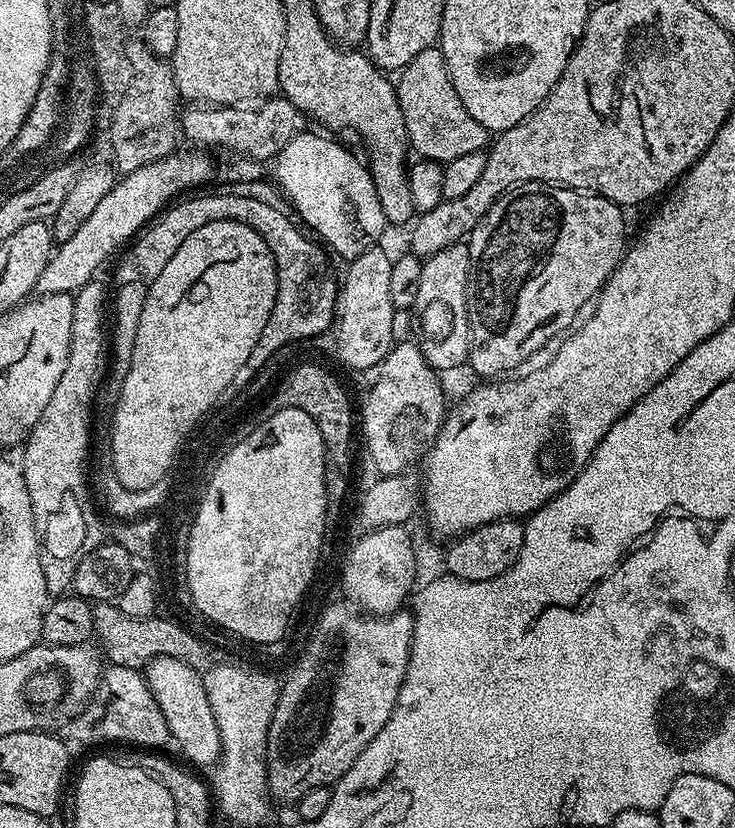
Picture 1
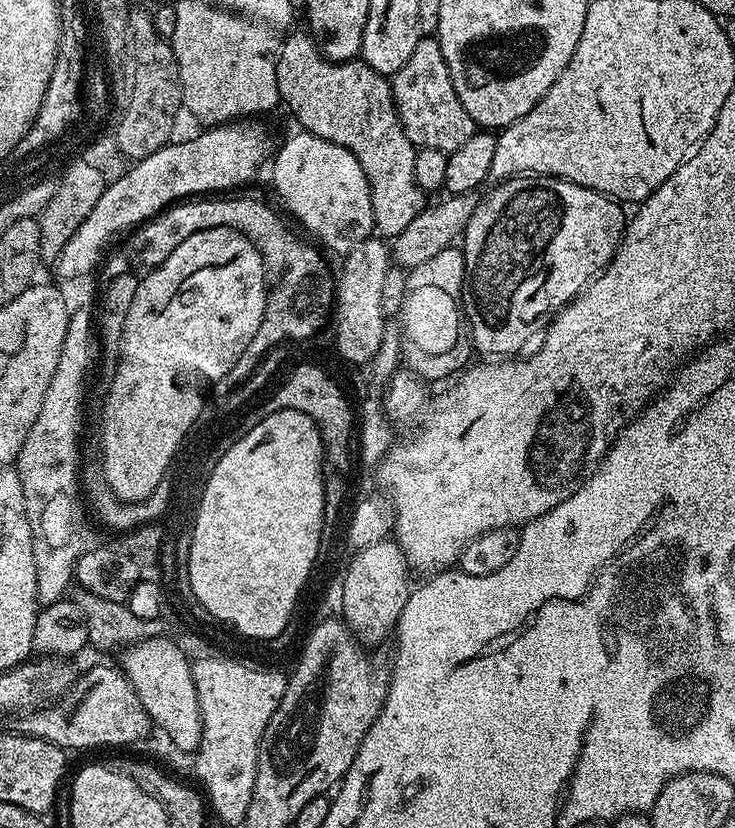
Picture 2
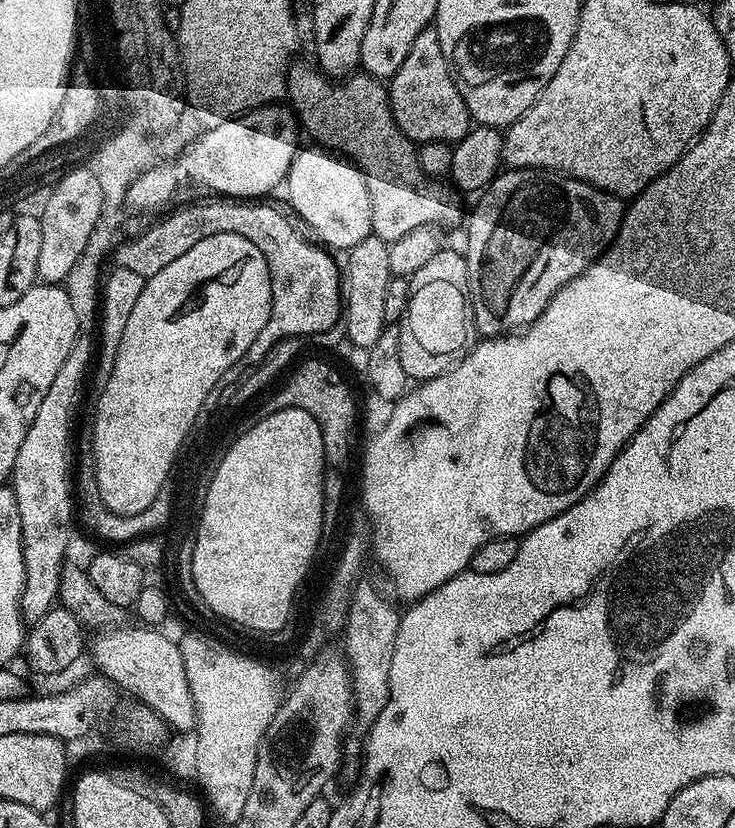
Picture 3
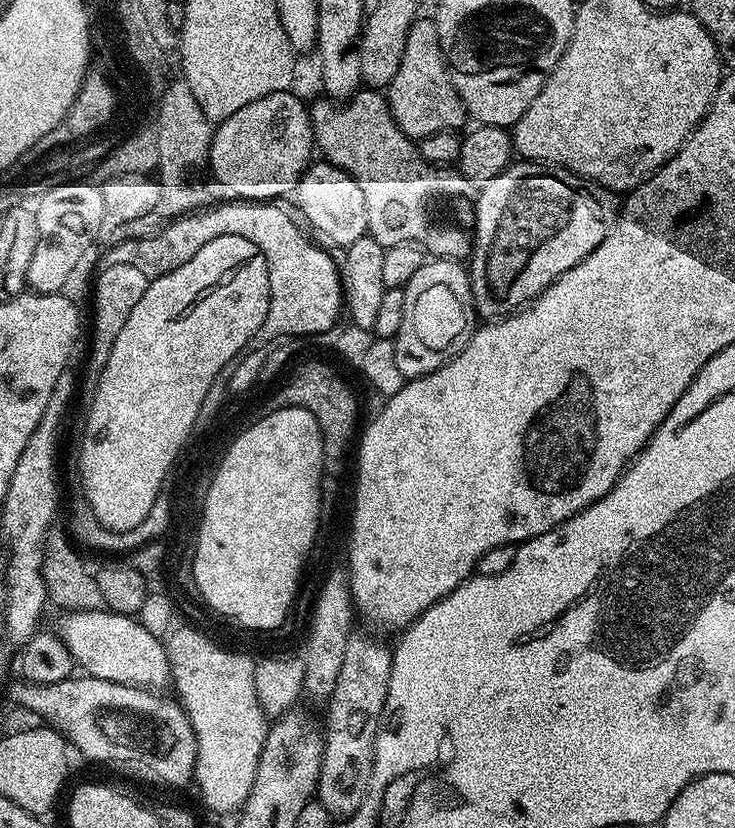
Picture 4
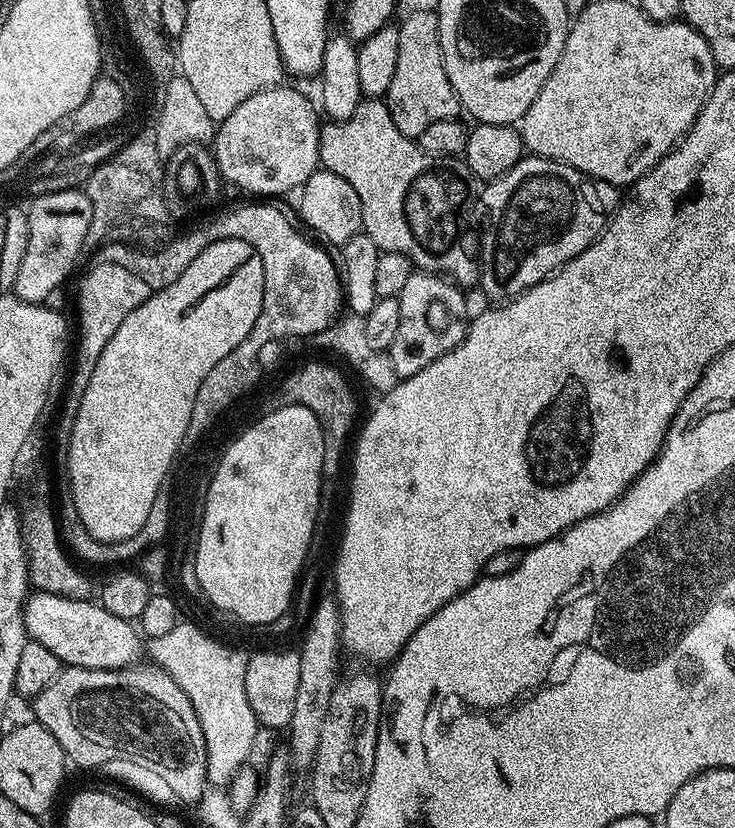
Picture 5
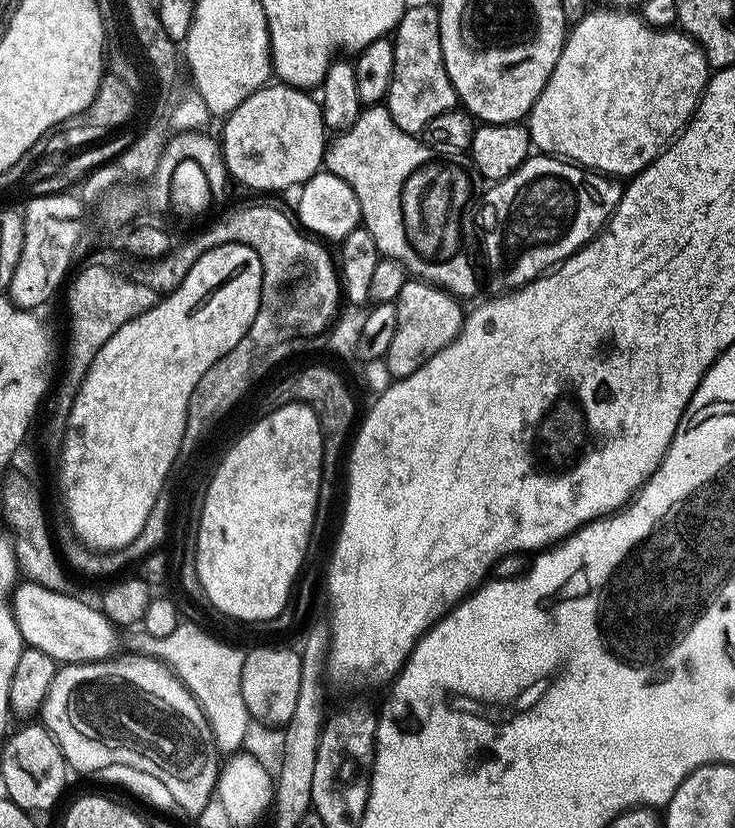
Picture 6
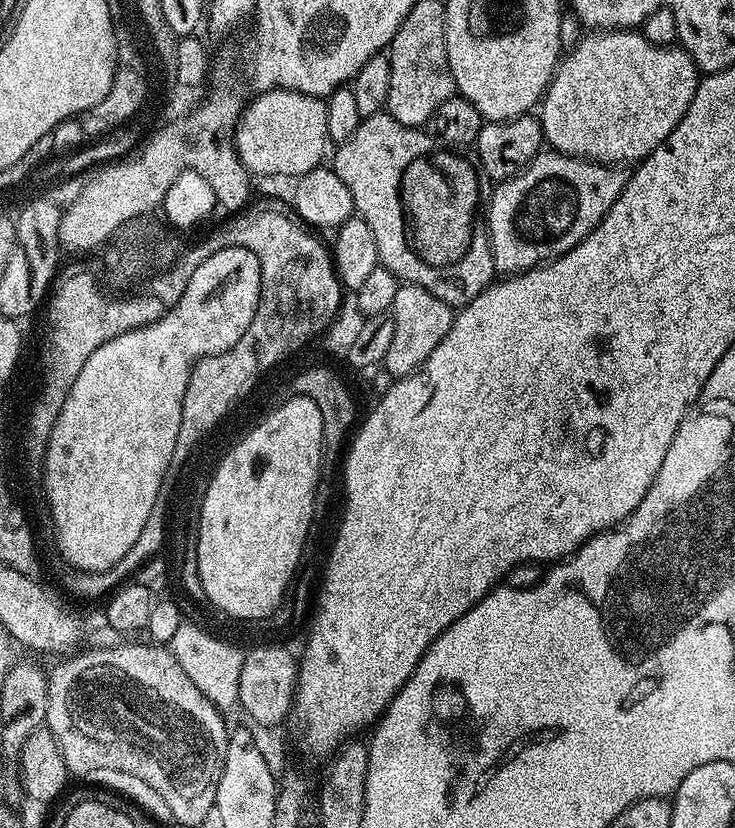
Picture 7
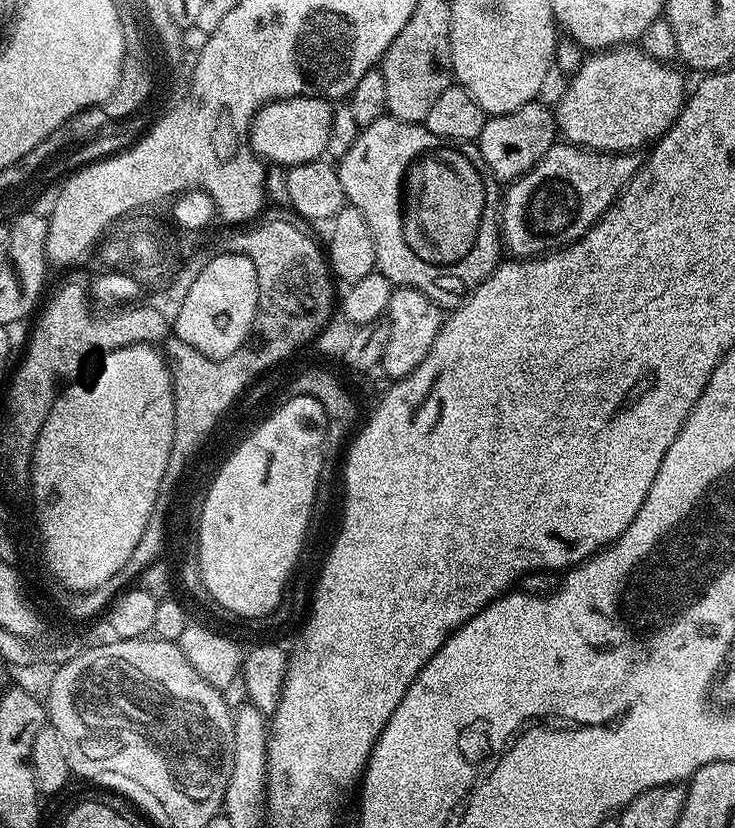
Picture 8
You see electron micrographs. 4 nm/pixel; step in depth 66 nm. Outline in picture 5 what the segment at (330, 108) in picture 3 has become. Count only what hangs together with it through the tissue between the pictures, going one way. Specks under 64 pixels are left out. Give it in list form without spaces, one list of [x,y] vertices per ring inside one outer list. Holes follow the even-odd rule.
[[[364,98],[361,99],[358,110],[354,110],[354,114],[350,114],[350,118],[345,120],[334,120],[325,123],[320,129],[320,158],[319,163],[322,165],[323,171],[338,174],[338,178],[342,178],[346,182],[350,182],[350,186],[354,186],[354,194],[358,194],[360,199],[360,215],[362,217],[363,231],[367,232],[370,238],[374,238],[374,242],[380,247],[381,252],[397,252],[404,254],[406,258],[410,258],[410,262],[419,271],[431,272],[435,275],[445,277],[452,281],[453,284],[461,289],[477,287],[480,284],[480,268],[478,267],[478,232],[472,229],[472,207],[478,204],[478,181],[472,175],[470,166],[463,158],[459,156],[431,156],[426,150],[422,150],[419,143],[413,137],[402,134],[402,130],[398,130],[398,126],[394,126],[394,118],[390,114],[387,103],[380,98]]]

